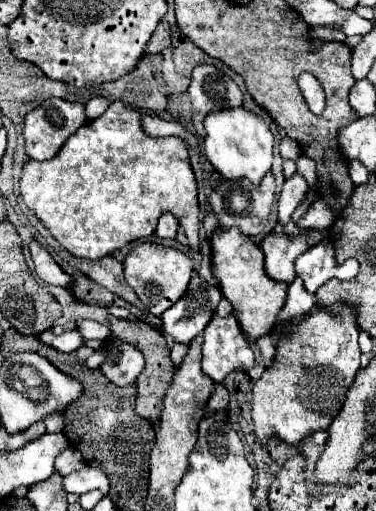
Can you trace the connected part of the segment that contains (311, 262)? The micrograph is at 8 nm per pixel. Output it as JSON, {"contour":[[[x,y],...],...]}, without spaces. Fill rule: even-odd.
{"contour":[[[323,240],[296,259],[296,275],[303,280],[307,292],[315,294],[315,290],[331,278],[350,280],[357,275],[359,262],[355,258],[349,258],[344,264],[337,265],[333,264],[333,253],[333,244]]]}

